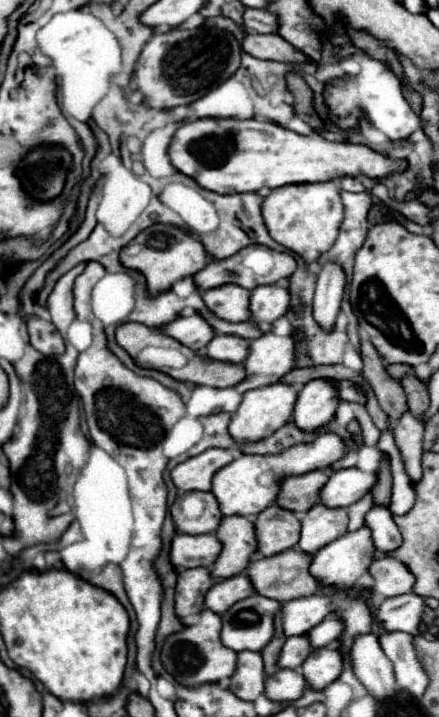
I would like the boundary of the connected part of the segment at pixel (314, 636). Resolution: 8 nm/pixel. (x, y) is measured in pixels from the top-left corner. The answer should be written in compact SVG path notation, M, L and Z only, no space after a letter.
M327 615L317 627L313 627L307 635L309 635L309 641L311 641L311 647L313 649L319 649L319 647L327 647L331 641L335 641L343 631L343 623L335 617L335 615Z

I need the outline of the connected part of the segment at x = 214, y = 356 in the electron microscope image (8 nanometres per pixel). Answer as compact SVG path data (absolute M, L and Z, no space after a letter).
M215 335L203 351L203 357L209 361L223 363L243 363L247 355L249 343L245 339L237 339L235 335Z

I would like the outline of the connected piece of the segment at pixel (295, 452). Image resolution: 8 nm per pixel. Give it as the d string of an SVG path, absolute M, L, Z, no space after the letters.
M319 435L313 443L307 445L295 445L289 447L287 451L279 453L279 455L241 455L239 459L235 459L233 463L221 467L215 477L213 477L213 489L211 493L217 497L219 501L219 509L221 515L229 517L229 515L241 515L241 517L255 517L257 513L261 513L263 509L267 509L279 491L279 481L287 475L303 475L315 469L327 469L331 463L335 463L337 459L343 457L345 445L343 441L333 435Z

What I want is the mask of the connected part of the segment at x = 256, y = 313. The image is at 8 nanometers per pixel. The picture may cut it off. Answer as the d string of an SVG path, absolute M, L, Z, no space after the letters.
M269 285L269 287L255 287L249 297L249 311L253 321L259 327L273 325L279 317L285 315L289 309L289 291L281 285Z

